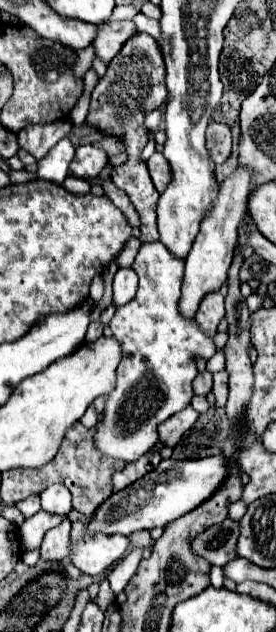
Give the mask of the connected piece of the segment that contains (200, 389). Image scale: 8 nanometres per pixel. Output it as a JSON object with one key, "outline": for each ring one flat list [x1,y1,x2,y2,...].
{"outline":[[199,372,193,380,193,392,197,396,207,396,211,392,211,386,213,386,213,378,211,378,211,372]]}

